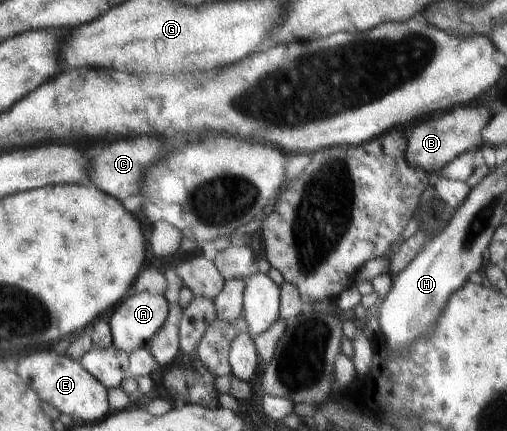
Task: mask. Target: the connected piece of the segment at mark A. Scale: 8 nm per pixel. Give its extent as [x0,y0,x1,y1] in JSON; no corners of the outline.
[109,291,171,353]

